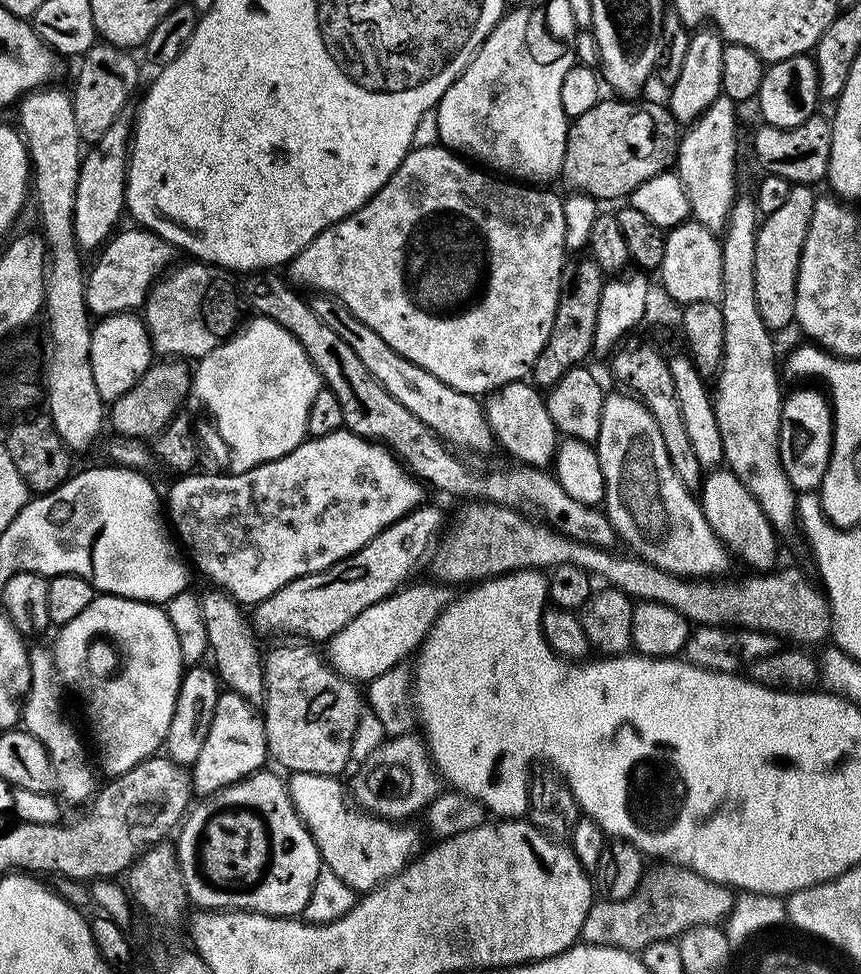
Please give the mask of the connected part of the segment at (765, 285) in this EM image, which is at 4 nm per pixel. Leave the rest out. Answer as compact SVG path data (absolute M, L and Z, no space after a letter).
M796 184L790 190L786 203L774 214L763 217L756 229L756 245L754 246L754 299L758 302L758 314L762 314L762 322L768 331L779 334L783 328L792 328L796 311L796 279L798 278L798 266L802 258L802 246L806 242L806 234L810 230L810 222L814 214L817 193L809 185Z

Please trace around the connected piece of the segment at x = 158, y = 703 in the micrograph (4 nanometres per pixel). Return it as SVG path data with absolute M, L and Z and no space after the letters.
M100 594L78 618L63 624L57 632L56 671L84 703L100 751L99 767L104 767L109 777L120 776L148 756L157 755L164 748L180 678L186 671L178 634L168 621L167 611L145 600Z

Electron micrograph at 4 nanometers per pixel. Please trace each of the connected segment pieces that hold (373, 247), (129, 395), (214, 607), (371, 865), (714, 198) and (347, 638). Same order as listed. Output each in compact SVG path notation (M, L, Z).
M443 146L412 148L398 170L394 170L389 180L358 211L322 230L322 234L318 234L314 242L307 244L291 260L286 272L289 272L287 275L293 281L296 279L298 283L313 288L313 293L334 296L342 301L346 310L354 314L354 318L362 318L362 322L366 322L366 326L370 326L370 330L380 335L389 346L394 346L394 350L402 354L402 358L422 366L422 370L434 374L434 378L446 382L446 386L454 386L454 390L462 390L480 398L506 384L523 381L531 373L538 354L542 354L542 346L546 346L546 338L554 326L554 314L560 301L560 276L564 273L566 263L566 218L563 199L547 192L547 187L509 182L479 167L476 169L471 166L476 167L455 151Z
M164 358L154 362L145 370L142 378L138 378L135 386L111 401L110 428L116 431L115 435L141 442L155 438L169 420L181 411L180 403L186 398L189 399L192 372L187 366L189 367L187 363L176 358Z
M211 591L205 596L201 595L199 601L208 634L207 651L210 653L210 660L212 656L214 671L227 691L242 694L242 698L246 698L246 702L251 704L263 705L266 690L264 656L262 648L260 652L261 641L253 629L252 621L234 597L227 592Z
M305 772L291 773L286 780L288 796L318 846L323 867L338 874L357 894L363 894L399 874L417 855L421 844L407 823L381 820L349 803L345 785L343 788L340 782L335 776Z
M720 95L699 118L687 125L680 138L674 165L689 198L691 219L717 234L723 233L728 211L738 199L736 159L740 156L740 148L736 145L736 111L734 101Z
M409 583L382 602L366 606L366 610L362 610L354 622L342 626L342 630L338 630L338 634L334 634L326 644L326 659L333 672L338 672L353 682L367 682L378 678L378 674L386 674L386 670L405 663L409 659L407 656L411 657L423 644L428 631L454 599L453 589L449 585L431 583Z

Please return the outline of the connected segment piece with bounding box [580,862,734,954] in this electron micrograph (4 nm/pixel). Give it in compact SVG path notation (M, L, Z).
M660 862L657 868L649 867L638 890L630 898L621 900L597 899L582 922L580 940L593 948L617 948L633 954L643 953L646 946L655 940L670 940L679 937L695 924L723 925L732 910L733 889L706 879L680 864Z

